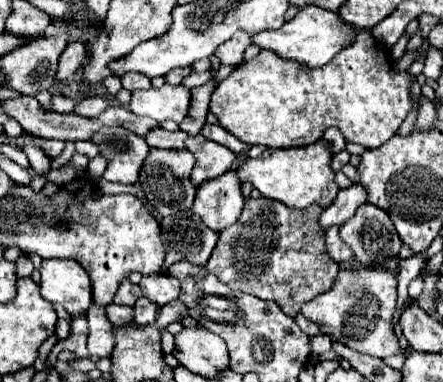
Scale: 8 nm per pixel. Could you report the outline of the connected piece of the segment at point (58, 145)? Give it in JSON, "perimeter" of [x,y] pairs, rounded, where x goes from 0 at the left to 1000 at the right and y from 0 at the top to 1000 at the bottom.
{"perimeter":[[[79,361],[79,382],[88,382],[88,387],[102,398],[102,408],[106,408],[111,419],[120,419],[120,414],[138,408],[138,398],[142,398],[147,387],[147,372],[138,366],[97,366],[97,361]]]}

